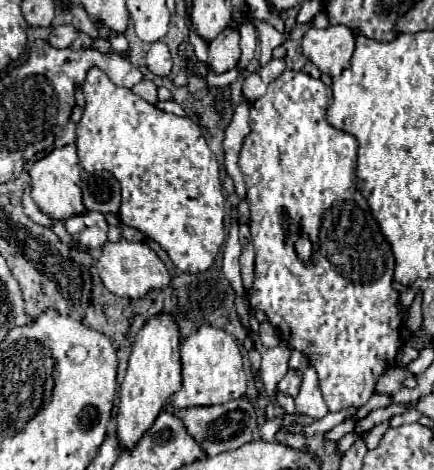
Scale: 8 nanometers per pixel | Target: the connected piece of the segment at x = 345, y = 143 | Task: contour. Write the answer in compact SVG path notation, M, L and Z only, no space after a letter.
M284 70L276 80L268 84L268 92L250 104L250 134L244 138L238 166L242 170L244 182L246 182L246 200L250 204L250 230L254 238L254 250L256 250L256 268L254 268L254 284L250 290L250 304L252 308L258 308L266 312L268 322L278 328L280 338L288 344L288 348L296 348L304 352L310 360L310 364L316 368L320 378L320 388L324 394L324 400L328 404L330 412L344 410L348 406L360 408L364 406L370 396L374 394L376 380L380 374L384 374L386 368L396 364L396 354L402 346L400 342L400 306L398 306L398 292L392 288L392 276L394 276L394 256L390 250L390 244L384 240L376 220L370 214L370 206L364 200L364 196L356 188L356 152L358 142L352 134L342 132L326 122L326 106L332 102L332 88L326 86L322 80L316 80L304 72Z

